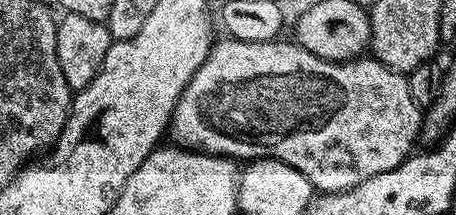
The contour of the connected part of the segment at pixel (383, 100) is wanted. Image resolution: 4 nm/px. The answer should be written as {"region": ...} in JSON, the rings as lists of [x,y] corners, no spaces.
{"region":[[[284,38],[267,40],[266,42],[223,39],[217,39],[213,43],[212,49],[208,51],[206,62],[202,62],[202,66],[198,66],[194,78],[190,78],[186,90],[182,90],[182,94],[174,106],[170,121],[170,137],[172,136],[171,143],[173,145],[194,152],[208,152],[212,156],[231,156],[240,162],[261,158],[281,160],[286,162],[286,166],[294,166],[294,170],[306,174],[306,178],[312,183],[312,187],[317,193],[327,194],[329,192],[345,192],[362,182],[366,182],[366,178],[374,178],[374,174],[386,174],[390,170],[394,170],[401,162],[408,159],[410,153],[415,149],[412,147],[418,144],[422,110],[410,94],[410,86],[405,73],[393,72],[391,68],[387,68],[382,61],[375,58],[323,60],[310,54],[295,42],[287,44]]]}

